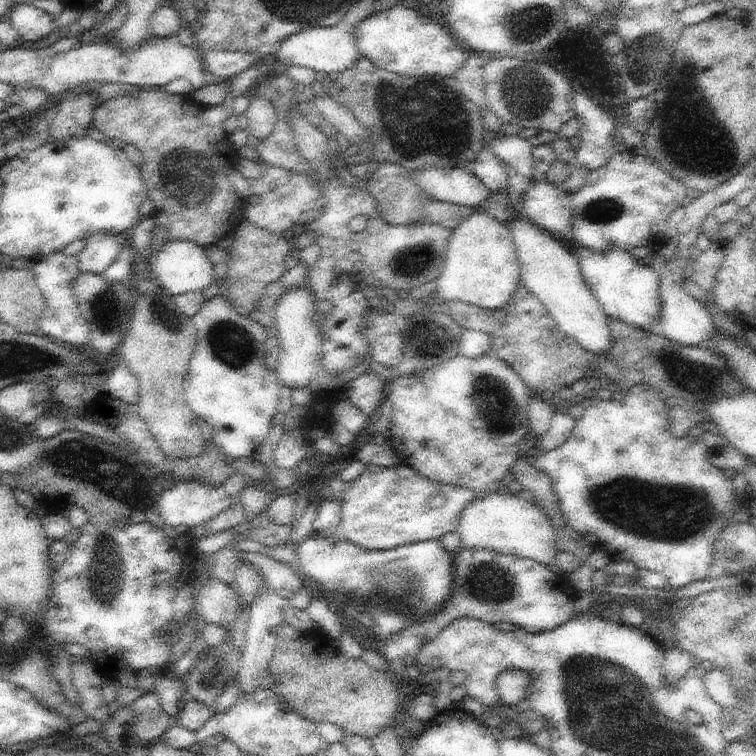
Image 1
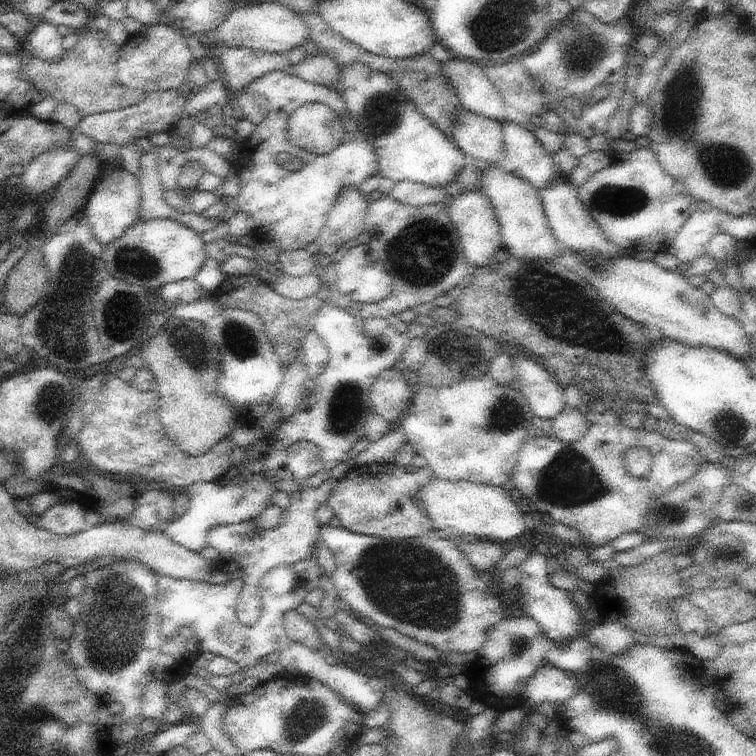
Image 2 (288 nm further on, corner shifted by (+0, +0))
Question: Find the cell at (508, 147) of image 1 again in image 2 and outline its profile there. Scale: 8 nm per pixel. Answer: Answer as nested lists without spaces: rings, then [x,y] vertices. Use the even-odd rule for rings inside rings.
[[[453,56],[453,60],[441,64],[441,70],[451,82],[461,108],[499,120],[501,124],[507,120],[507,106],[499,90],[493,86],[493,82],[489,82],[483,64]]]

